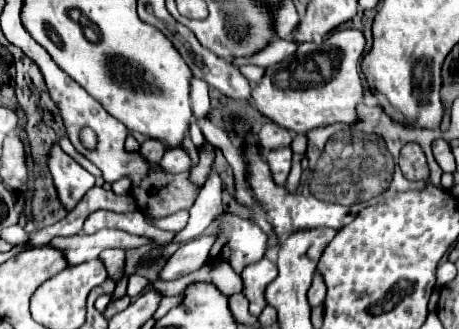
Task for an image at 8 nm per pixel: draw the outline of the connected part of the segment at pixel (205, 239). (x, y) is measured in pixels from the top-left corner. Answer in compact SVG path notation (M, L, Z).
M215 234L213 236L201 236L195 238L183 246L165 262L161 270L161 280L177 280L197 268L201 268L211 252L211 246L215 244Z

